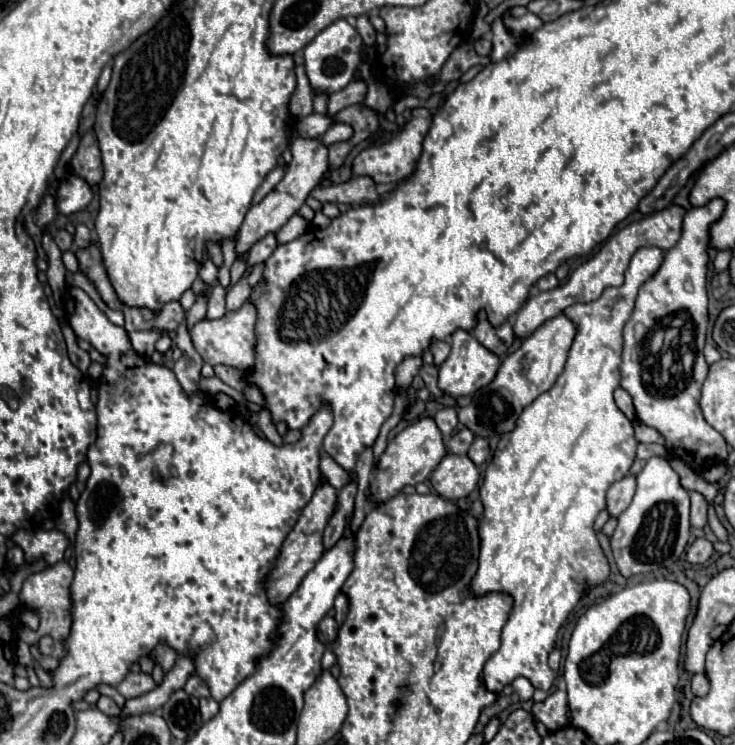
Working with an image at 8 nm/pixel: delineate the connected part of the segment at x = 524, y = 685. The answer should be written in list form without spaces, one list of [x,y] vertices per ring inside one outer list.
[[[525,677],[516,678],[512,683],[512,687],[518,693],[521,702],[532,699],[535,688]]]

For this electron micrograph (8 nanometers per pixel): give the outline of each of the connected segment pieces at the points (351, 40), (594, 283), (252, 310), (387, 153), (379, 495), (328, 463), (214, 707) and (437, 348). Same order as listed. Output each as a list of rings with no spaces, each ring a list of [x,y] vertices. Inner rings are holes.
[[[346,19],[334,21],[304,47],[306,75],[312,83],[312,89],[318,93],[334,93],[344,89],[354,79],[354,71],[358,69],[360,59],[362,59],[362,37]]]
[[[670,205],[654,215],[648,215],[640,221],[634,221],[630,223],[628,227],[624,227],[622,231],[618,231],[616,235],[612,235],[602,247],[598,253],[592,255],[592,259],[584,261],[580,267],[576,267],[576,271],[570,275],[570,279],[552,289],[552,291],[544,291],[544,293],[538,293],[536,297],[528,299],[528,303],[524,303],[518,311],[518,317],[516,317],[516,323],[514,323],[514,333],[518,337],[524,337],[524,335],[530,335],[536,327],[540,327],[540,323],[544,323],[544,319],[552,319],[556,315],[562,313],[564,307],[572,305],[572,303],[588,303],[592,299],[598,299],[602,295],[602,291],[606,287],[618,287],[622,281],[624,281],[624,271],[630,263],[630,257],[634,255],[636,249],[640,247],[646,247],[646,245],[656,245],[660,247],[662,251],[668,251],[676,245],[676,241],[680,239],[680,233],[682,233],[682,217],[684,217],[686,209],[680,207],[680,205]]]
[[[248,299],[238,311],[226,311],[220,319],[202,319],[194,325],[194,349],[200,357],[214,365],[230,365],[246,371],[254,367],[254,345],[256,345],[256,307]]]
[[[414,109],[412,119],[408,121],[408,125],[404,127],[402,133],[398,133],[396,137],[392,137],[380,145],[370,145],[360,151],[360,155],[354,159],[352,173],[354,175],[370,175],[376,183],[390,183],[390,181],[398,183],[398,181],[408,179],[420,159],[422,141],[430,129],[430,123],[432,123],[432,119],[426,109]]]
[[[428,415],[418,417],[414,423],[410,423],[404,431],[400,431],[400,433],[388,443],[386,451],[382,453],[382,457],[380,457],[380,461],[378,461],[376,477],[374,477],[374,481],[370,483],[368,499],[370,499],[370,501],[376,501],[376,503],[384,503],[384,501],[390,499],[392,495],[400,493],[400,489],[402,489],[404,485],[416,485],[416,483],[426,481],[444,455],[446,455],[444,439],[442,439],[442,433],[440,433],[440,429],[436,427],[434,419],[428,417]]]
[[[320,451],[320,471],[328,482],[337,490],[340,490],[348,482],[348,473],[340,467],[328,454]]]
[[[208,697],[208,699],[200,699],[200,715],[202,715],[202,721],[212,719],[212,717],[216,715],[218,709],[220,709],[220,707],[218,707],[218,703],[216,703],[212,697]]]
[[[432,341],[430,343],[430,353],[434,355],[434,365],[438,367],[450,355],[450,345],[446,341]]]

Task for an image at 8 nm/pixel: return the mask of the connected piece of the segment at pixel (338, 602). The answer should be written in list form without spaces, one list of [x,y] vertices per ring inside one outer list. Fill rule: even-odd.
[[[340,592],[337,596],[338,597],[336,597],[334,601],[334,611],[335,611],[334,618],[339,625],[342,625],[347,615],[349,607],[349,605],[347,604],[349,604],[349,601],[347,597],[344,597],[346,595],[343,592]]]

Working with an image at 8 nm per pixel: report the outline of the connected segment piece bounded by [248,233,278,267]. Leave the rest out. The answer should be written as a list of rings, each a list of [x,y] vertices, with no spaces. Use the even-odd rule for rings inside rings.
[[[268,233],[266,237],[262,237],[260,241],[256,241],[250,249],[250,257],[248,257],[248,267],[250,265],[256,265],[256,263],[262,263],[266,261],[272,251],[278,247],[278,239],[276,239],[276,233]]]

